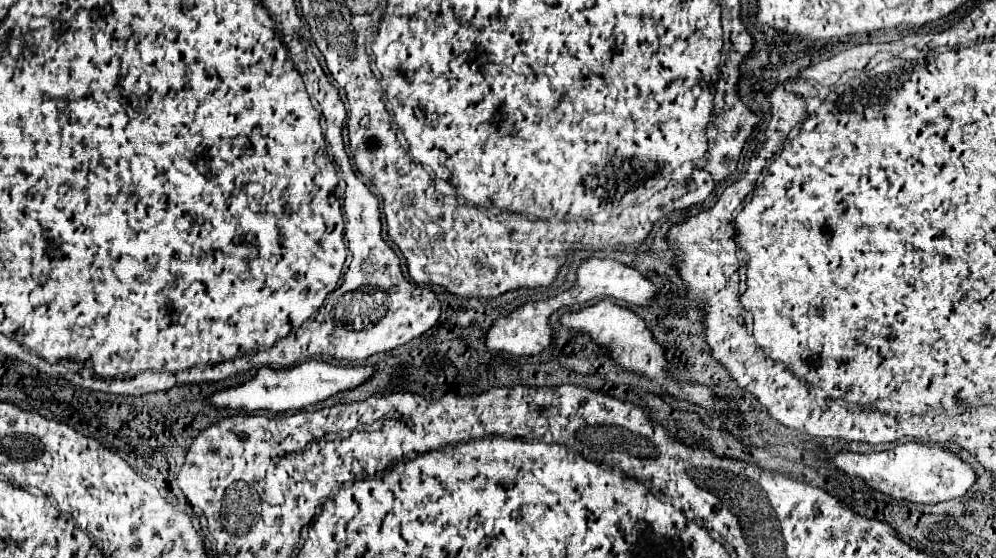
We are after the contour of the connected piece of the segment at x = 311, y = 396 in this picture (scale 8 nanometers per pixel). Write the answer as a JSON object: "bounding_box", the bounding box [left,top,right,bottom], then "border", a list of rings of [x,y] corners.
{"bounding_box":[207,360,375,412],"border":[[[309,360],[305,364],[299,364],[289,370],[273,370],[273,368],[261,368],[255,378],[247,380],[245,384],[237,388],[225,388],[221,392],[215,392],[207,398],[209,404],[217,408],[243,408],[247,412],[253,410],[271,410],[271,412],[283,412],[283,410],[301,410],[311,404],[323,402],[339,392],[353,390],[365,382],[369,382],[375,376],[375,366],[339,366],[329,364],[323,360]]]}

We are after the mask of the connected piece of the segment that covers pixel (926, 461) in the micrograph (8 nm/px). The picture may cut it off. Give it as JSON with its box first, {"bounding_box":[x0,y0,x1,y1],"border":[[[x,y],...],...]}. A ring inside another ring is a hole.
{"bounding_box":[827,442,975,504],"border":[[[907,442],[897,446],[895,450],[875,452],[875,454],[853,454],[853,452],[837,452],[827,460],[845,476],[863,478],[871,488],[893,496],[911,500],[915,504],[937,504],[943,500],[953,500],[955,496],[965,496],[967,490],[975,484],[975,470],[963,462],[955,452],[949,452],[937,444],[919,444]]]}

